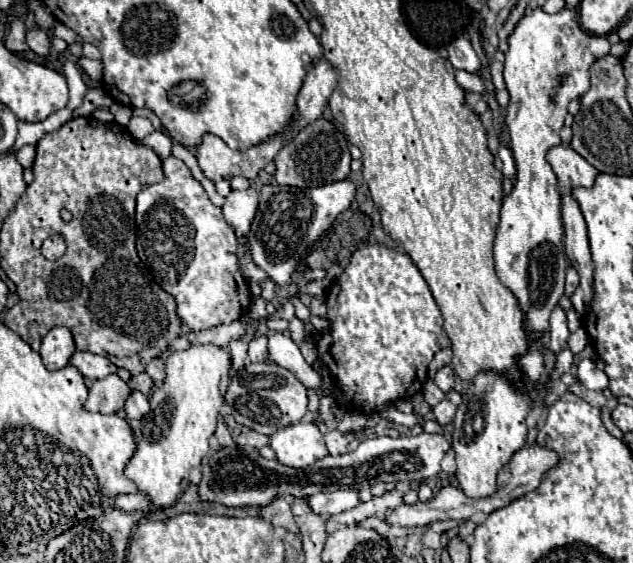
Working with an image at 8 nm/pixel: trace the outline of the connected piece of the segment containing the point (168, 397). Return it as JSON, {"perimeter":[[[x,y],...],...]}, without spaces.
{"perimeter":[[[191,344],[181,352],[171,352],[165,360],[167,376],[151,394],[151,410],[139,422],[137,454],[129,460],[125,476],[159,506],[173,506],[177,494],[189,484],[189,470],[199,466],[209,452],[209,438],[215,432],[217,412],[229,384],[231,356],[215,344]]]}

